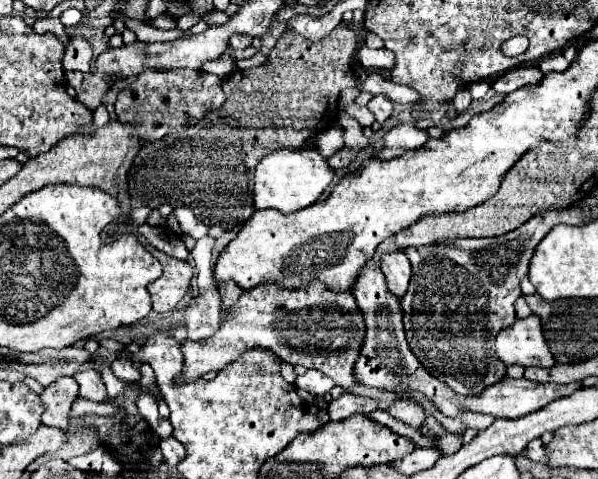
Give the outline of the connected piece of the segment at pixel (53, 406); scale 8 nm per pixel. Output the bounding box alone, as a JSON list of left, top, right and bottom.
[39,377,79,429]

